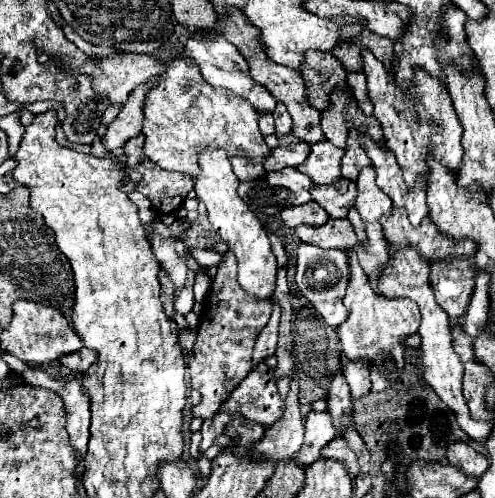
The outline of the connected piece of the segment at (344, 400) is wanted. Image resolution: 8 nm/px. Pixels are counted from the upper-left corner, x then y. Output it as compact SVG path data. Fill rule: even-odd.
M337 371L331 379L331 387L329 387L329 393L327 393L327 411L331 413L333 417L333 425L337 429L339 435L343 435L343 427L341 427L341 415L345 411L351 411L353 409L353 403L351 403L351 397L349 397L349 387L347 387L347 381L341 377L341 371Z

